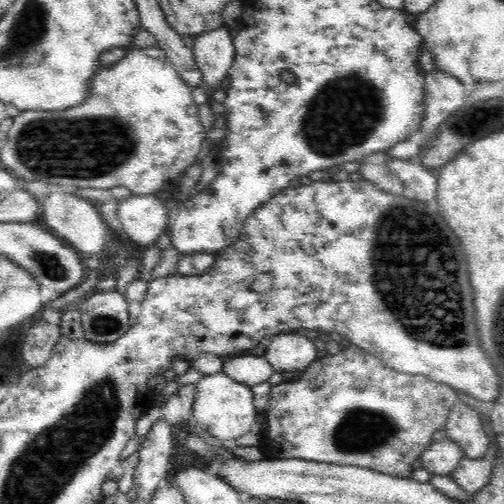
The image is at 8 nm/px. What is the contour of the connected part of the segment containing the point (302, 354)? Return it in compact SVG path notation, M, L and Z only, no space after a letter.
M281 332L271 336L263 356L276 371L304 372L320 354L308 337L296 332Z

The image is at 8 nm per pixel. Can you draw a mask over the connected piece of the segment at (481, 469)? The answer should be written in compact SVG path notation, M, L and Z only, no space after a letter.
M463 458L451 475L461 489L473 495L490 482L493 472L492 462L488 462L485 458L480 460Z

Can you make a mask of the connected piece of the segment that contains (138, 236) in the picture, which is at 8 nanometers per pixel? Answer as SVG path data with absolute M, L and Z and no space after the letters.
M132 195L122 202L118 201L117 213L123 232L142 246L154 245L171 221L171 213L163 206L163 200L154 195Z

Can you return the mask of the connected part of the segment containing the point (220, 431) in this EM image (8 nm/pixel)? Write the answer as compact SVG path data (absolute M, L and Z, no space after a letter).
M224 372L204 375L198 381L196 398L191 410L196 428L205 429L222 442L231 444L254 426L256 415L254 395L250 386L236 382Z

